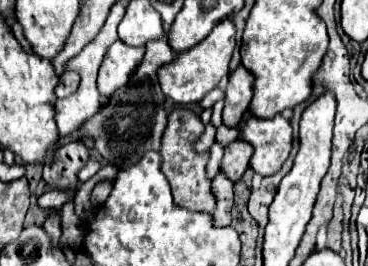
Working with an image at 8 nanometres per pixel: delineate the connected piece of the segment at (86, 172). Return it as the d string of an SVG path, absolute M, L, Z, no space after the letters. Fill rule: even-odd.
M90 157L85 166L79 171L78 179L81 182L85 182L94 176L100 170L100 168L100 163Z

